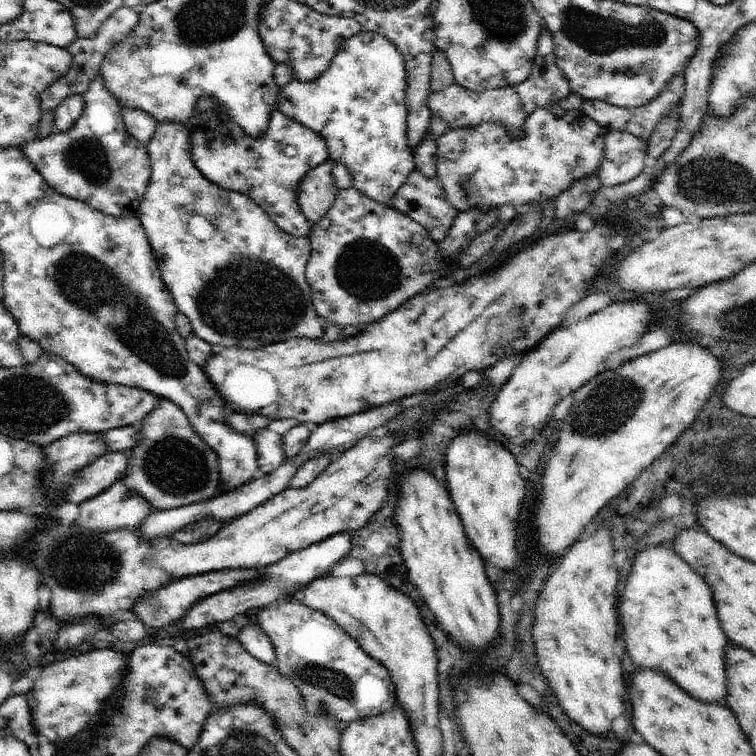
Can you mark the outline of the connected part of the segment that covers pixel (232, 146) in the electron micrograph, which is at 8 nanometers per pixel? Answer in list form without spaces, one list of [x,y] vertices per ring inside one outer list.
[[[277,108],[272,110],[270,126],[260,138],[248,136],[224,110],[213,113],[204,124],[188,129],[196,168],[220,188],[247,194],[280,230],[295,237],[309,237],[315,224],[303,215],[298,204],[298,186],[310,170],[329,157],[324,139]]]

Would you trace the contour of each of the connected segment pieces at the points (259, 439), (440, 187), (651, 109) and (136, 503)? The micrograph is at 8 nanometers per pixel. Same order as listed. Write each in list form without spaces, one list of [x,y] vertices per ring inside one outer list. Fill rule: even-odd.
[[[268,428],[259,429],[251,436],[256,442],[258,451],[257,468],[265,475],[274,472],[286,462],[286,453],[283,447],[283,436]]]
[[[415,168],[408,175],[406,182],[400,186],[398,192],[392,196],[392,200],[387,204],[421,224],[428,230],[432,240],[437,243],[446,238],[450,228],[452,228],[454,218],[458,214],[458,210],[446,198],[444,184],[440,182],[439,178],[437,176],[424,178],[424,174],[418,168]]]
[[[682,72],[682,74],[674,76],[674,78],[664,86],[664,90],[656,95],[656,98],[652,98],[650,102],[646,102],[642,106],[624,108],[596,99],[585,101],[583,109],[585,113],[592,118],[592,120],[595,120],[605,131],[626,131],[638,136],[638,138],[648,140],[652,136],[656,126],[660,124],[660,120],[662,120],[664,116],[668,116],[668,114],[681,103],[684,92],[685,72]]]
[[[123,480],[103,493],[79,504],[80,515],[73,524],[85,532],[112,532],[140,528],[151,513],[150,504],[136,492],[130,492]]]

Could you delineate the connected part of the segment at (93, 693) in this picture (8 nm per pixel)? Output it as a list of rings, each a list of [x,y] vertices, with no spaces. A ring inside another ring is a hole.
[[[85,648],[78,654],[72,654],[70,658],[42,667],[42,672],[33,682],[31,690],[36,700],[36,708],[31,711],[32,726],[38,732],[38,736],[48,738],[48,742],[55,745],[66,742],[66,740],[73,740],[77,734],[86,730],[92,718],[101,711],[103,704],[112,696],[112,692],[121,686],[121,682],[125,679],[124,670],[129,670],[129,660],[129,654],[122,654],[111,649]]]

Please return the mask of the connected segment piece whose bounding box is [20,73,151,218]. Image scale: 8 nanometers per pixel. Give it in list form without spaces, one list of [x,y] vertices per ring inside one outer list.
[[[98,73],[83,95],[69,96],[53,110],[52,133],[20,150],[56,192],[87,202],[104,214],[137,217],[151,179],[151,164],[147,146],[128,134],[122,111]]]

